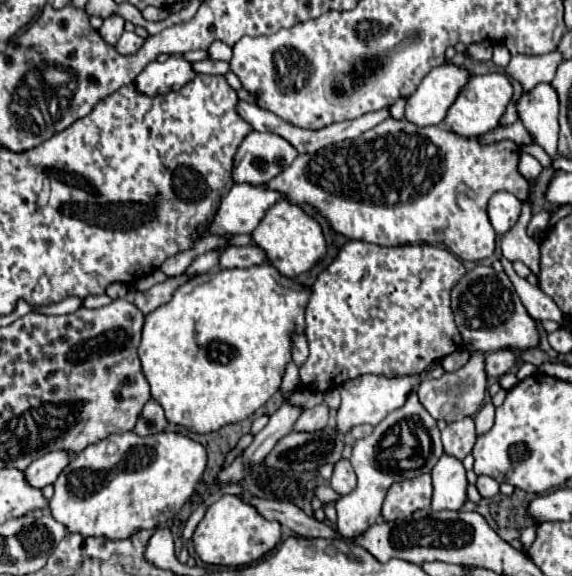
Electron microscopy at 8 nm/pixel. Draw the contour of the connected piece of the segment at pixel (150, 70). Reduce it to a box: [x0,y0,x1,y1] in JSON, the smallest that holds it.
[134,56,196,96]

